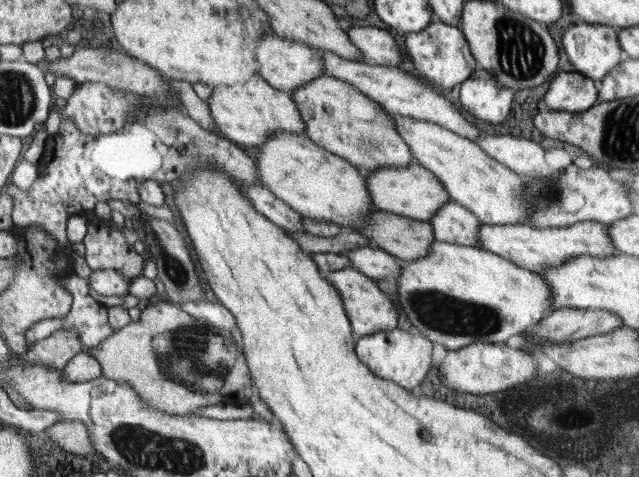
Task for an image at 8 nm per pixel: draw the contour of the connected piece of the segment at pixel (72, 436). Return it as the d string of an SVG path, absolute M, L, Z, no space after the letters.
M61 420L44 431L53 440L54 448L77 455L83 454L84 457L86 454L96 453L87 425L79 421Z

